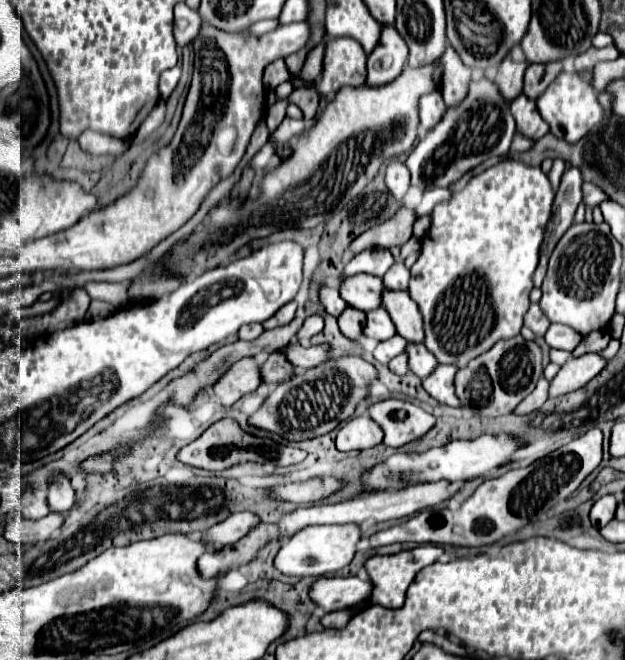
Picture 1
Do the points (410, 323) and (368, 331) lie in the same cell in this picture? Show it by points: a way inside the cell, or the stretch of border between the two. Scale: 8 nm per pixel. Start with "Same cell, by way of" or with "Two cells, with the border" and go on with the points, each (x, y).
Two cells, with the border (380, 306), (387, 310), (388, 316), (391, 318), (391, 321), (393, 321), (393, 323), (395, 324), (396, 334)

